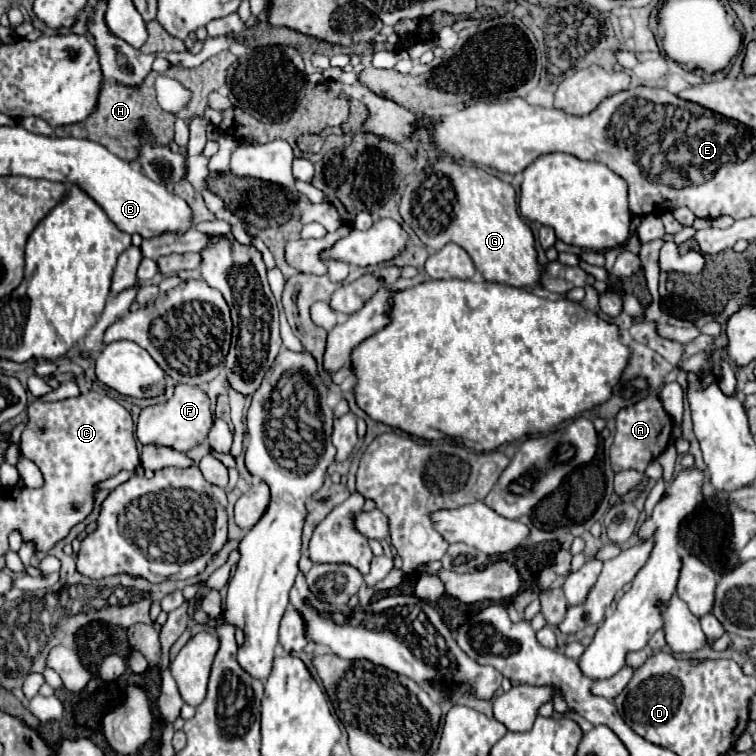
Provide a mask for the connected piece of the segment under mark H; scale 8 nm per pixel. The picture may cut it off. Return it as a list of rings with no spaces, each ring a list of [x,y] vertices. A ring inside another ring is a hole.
[[[150,73],[140,85],[130,87],[130,85],[118,85],[104,81],[100,99],[96,105],[96,111],[80,123],[80,137],[88,137],[90,141],[96,141],[110,149],[114,155],[126,161],[136,161],[142,145],[142,137],[138,135],[138,127],[144,127],[144,133],[154,137],[156,145],[170,145],[174,139],[174,119],[176,115],[164,113],[156,101],[154,95],[154,79],[158,73]]]

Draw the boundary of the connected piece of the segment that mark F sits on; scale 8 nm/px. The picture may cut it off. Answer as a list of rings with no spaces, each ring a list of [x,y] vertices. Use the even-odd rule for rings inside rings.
[[[178,383],[174,387],[174,395],[166,403],[156,403],[144,407],[138,417],[138,441],[142,445],[156,445],[156,447],[170,447],[178,453],[188,453],[192,447],[200,445],[208,429],[212,427],[212,409],[210,397],[200,387]]]

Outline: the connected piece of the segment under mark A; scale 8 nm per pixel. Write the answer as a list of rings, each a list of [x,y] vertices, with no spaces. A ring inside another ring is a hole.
[[[654,393],[652,397],[646,397],[644,401],[638,401],[636,405],[620,409],[616,415],[616,433],[614,443],[610,447],[610,463],[612,471],[626,471],[636,469],[644,475],[650,461],[654,461],[668,445],[672,433],[672,417],[664,411],[664,405],[660,397]]]

